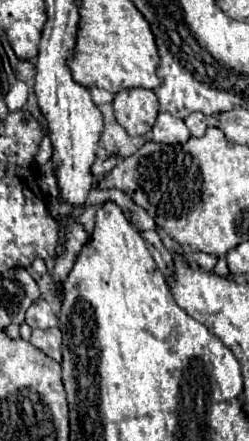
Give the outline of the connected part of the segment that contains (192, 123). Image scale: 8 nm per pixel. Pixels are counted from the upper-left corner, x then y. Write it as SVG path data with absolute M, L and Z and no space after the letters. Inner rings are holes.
M192 113L192 115L188 115L184 119L184 123L190 129L192 137L202 137L204 131L206 131L206 117L204 117L204 113Z

